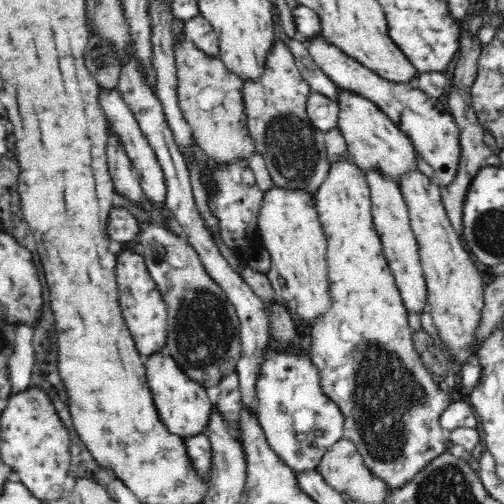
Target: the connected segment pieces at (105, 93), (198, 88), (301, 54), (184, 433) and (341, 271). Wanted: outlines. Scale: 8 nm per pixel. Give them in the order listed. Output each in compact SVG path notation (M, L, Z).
M100 87L99 103L102 108L102 113L104 113L104 117L106 117L107 124L109 125L109 130L117 134L128 158L132 161L134 168L136 168L139 174L142 192L146 194L148 201L152 201L154 205L164 206L166 191L168 191L168 189L166 189L166 181L164 181L164 173L162 167L158 164L154 149L148 144L147 138L140 130L132 110L130 110L126 101L122 99L122 95L118 89L106 90L106 88Z
M185 33L175 37L178 104L191 126L193 137L208 158L217 164L248 160L255 146L246 127L247 117L242 97L243 81L228 71L220 58L210 57L192 44Z
M276 4L272 5L271 11L274 25L274 38L275 40L283 40L283 42L287 44L296 62L296 67L304 78L304 81L308 83L312 91L322 94L338 103L339 88L332 80L328 79L328 76L324 74L324 72L321 72L318 65L314 63L305 43L300 43L296 39L289 38L284 28L282 28L282 25L280 25L280 22L278 22L278 20L280 20L280 13L278 13Z
M163 351L144 358L146 366L146 378L155 407L158 408L158 416L170 434L177 434L188 440L194 434L206 433L208 420L212 416L214 400L212 392L190 380L176 364L176 361Z
M348 153L339 156L334 162L331 162L326 180L324 180L324 183L318 188L318 191L315 192L314 197L315 207L319 214L324 234L327 238L327 251L325 255L328 263L328 294L330 294L332 304L330 304L330 308L328 308L322 316L318 316L318 318L312 322L312 330L310 330L311 361L318 369L322 392L326 396L329 396L342 411L345 420L345 423L343 424L343 438L350 439L357 446L358 452L363 458L364 465L372 470L372 473L374 473L376 477L380 477L380 480L384 480L389 487L404 486L404 484L408 484L422 468L426 468L434 458L445 452L444 441L446 440L447 432L441 427L439 418L441 417L442 412L444 412L444 409L452 402L450 402L449 393L441 390L432 379L431 372L424 368L421 358L414 348L414 331L409 326L408 312L401 299L398 287L396 286L395 278L385 259L381 240L378 233L375 231L372 220L370 186L368 185L366 175L362 173L362 169L359 166L356 166L354 159L348 157Z

